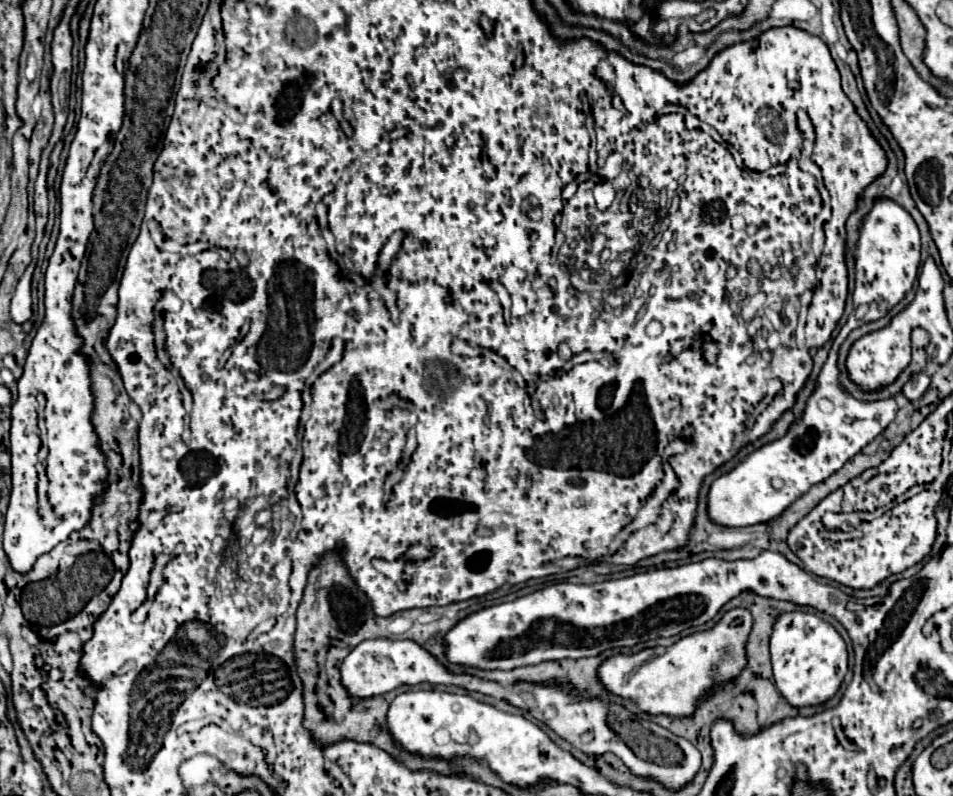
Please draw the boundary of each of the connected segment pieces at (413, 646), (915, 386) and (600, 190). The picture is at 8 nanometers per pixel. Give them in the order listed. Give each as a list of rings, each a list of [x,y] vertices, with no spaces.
[[[369,639],[359,643],[341,665],[341,683],[345,683],[347,691],[361,697],[383,695],[393,691],[399,685],[405,685],[403,679],[411,679],[413,675],[427,675],[427,671],[435,671],[439,661],[419,643],[411,639]]]
[[[919,373],[915,381],[909,381],[909,383],[903,385],[901,397],[905,397],[907,401],[915,401],[915,399],[919,399],[927,391],[929,383],[931,383],[931,377],[927,373]]]
[[[602,180],[598,182],[594,187],[593,195],[597,208],[601,211],[604,211],[611,205],[612,201],[615,199],[616,191],[608,180]]]

